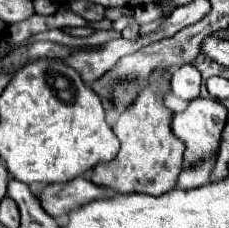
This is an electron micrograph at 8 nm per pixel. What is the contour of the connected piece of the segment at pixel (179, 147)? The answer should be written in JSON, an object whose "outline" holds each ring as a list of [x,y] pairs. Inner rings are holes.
{"outline":[[[155,70],[149,76],[149,84],[139,92],[133,106],[121,112],[119,120],[113,124],[113,132],[121,142],[121,150],[117,158],[107,164],[95,166],[93,174],[87,176],[89,180],[93,180],[97,186],[103,186],[119,194],[141,192],[151,196],[161,196],[171,188],[175,188],[177,176],[181,172],[185,144],[171,132],[173,114],[163,104],[163,92],[167,88],[169,84],[165,84],[161,80],[161,72]]]}

